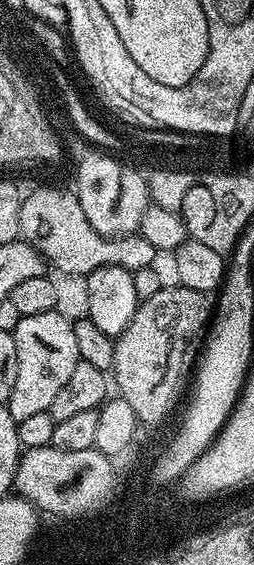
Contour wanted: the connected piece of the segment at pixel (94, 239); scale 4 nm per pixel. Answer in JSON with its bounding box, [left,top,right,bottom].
[20,185,156,279]

